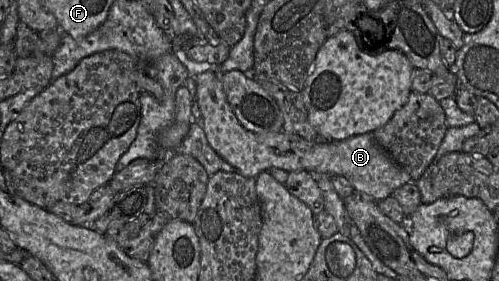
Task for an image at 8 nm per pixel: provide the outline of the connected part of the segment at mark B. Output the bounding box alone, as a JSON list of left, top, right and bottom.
[185,70,411,202]

